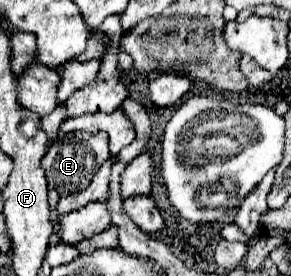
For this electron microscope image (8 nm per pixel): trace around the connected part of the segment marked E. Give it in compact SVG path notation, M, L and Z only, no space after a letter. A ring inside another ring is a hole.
M70 132L70 136L64 136L62 140L56 140L48 152L42 158L42 168L46 172L46 180L50 188L56 188L60 196L74 194L78 190L84 190L98 168L110 158L108 152L108 136L106 132L98 134L86 134L86 132Z

